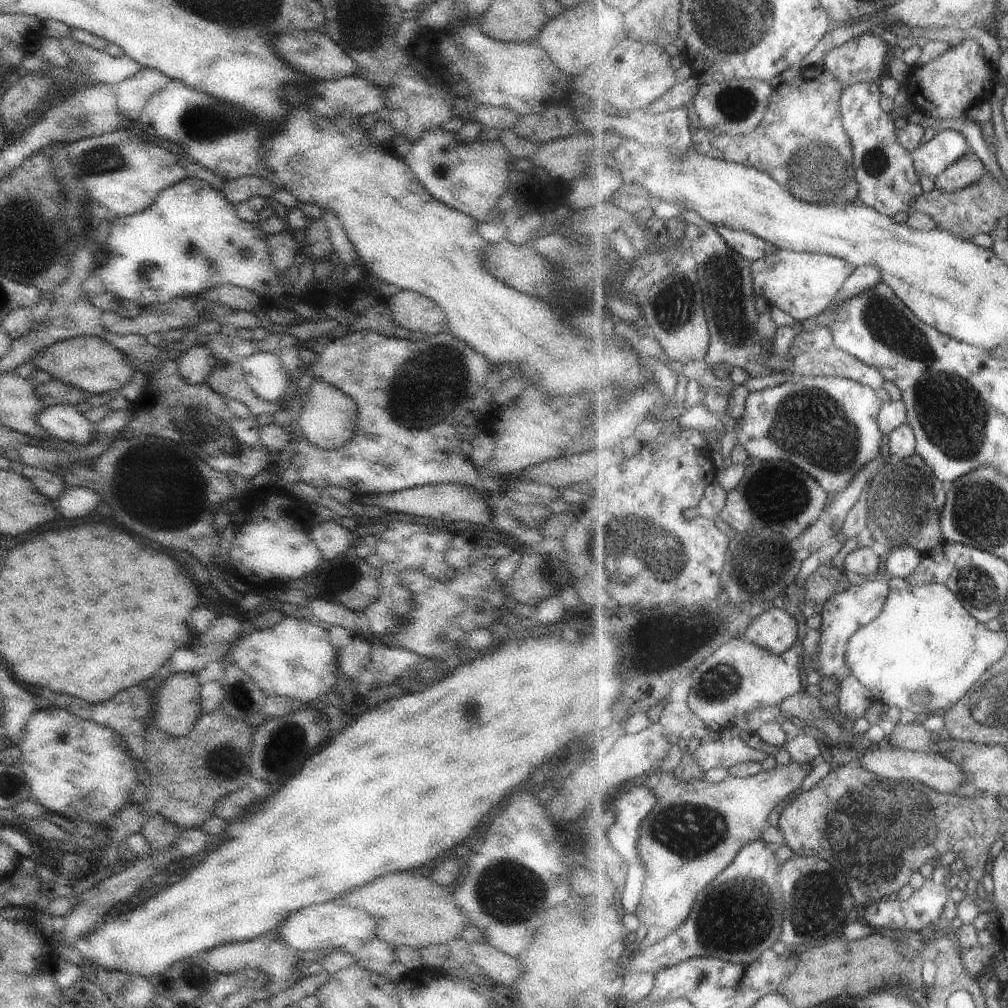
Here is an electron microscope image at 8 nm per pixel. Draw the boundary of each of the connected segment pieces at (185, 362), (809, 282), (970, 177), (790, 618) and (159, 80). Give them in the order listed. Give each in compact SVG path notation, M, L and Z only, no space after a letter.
M199 344L184 349L179 358L175 360L178 375L182 381L192 385L205 382L213 363L211 353Z
M777 249L751 262L754 291L796 321L806 321L820 315L837 296L843 283L855 272L856 266L847 260L805 251Z
M971 152L959 158L953 165L948 166L945 172L934 178L936 188L946 193L961 190L979 181L985 171L985 164Z
M775 604L748 626L743 638L779 656L797 642L797 620L791 610Z
M151 67L141 69L132 77L115 82L116 106L121 116L133 120L140 115L150 98L159 92L168 82L165 74Z

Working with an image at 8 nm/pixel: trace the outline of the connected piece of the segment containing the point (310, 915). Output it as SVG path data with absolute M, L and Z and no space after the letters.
M327 902L291 912L275 932L284 943L300 952L319 950L319 948L339 948L339 946L355 948L359 940L367 936L373 937L374 918L362 910L352 909L337 902Z

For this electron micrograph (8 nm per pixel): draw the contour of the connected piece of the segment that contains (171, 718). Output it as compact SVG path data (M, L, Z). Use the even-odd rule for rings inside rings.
M178 672L161 681L154 692L151 721L167 734L187 734L200 713L200 686L195 673Z

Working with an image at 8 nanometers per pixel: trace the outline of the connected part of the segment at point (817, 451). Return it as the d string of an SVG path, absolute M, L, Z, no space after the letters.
M796 375L779 385L747 396L740 421L734 427L737 443L741 443L751 460L785 461L806 470L833 496L843 492L869 460L878 457L883 438L878 414L884 402L869 385L835 375Z

